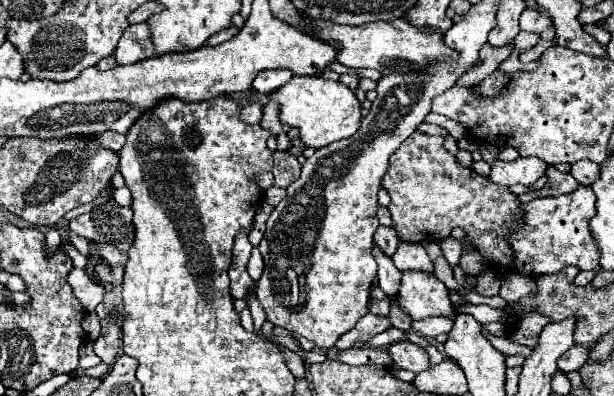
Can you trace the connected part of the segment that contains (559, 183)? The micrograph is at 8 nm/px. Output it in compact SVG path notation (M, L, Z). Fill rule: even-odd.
M548 165L546 176L548 181L544 184L542 190L520 194L518 200L520 200L520 202L528 202L528 200L534 200L534 198L540 198L540 196L560 196L560 194L570 194L570 192L574 192L574 190L580 186L578 182L574 182L574 176L572 176L572 174L562 174L562 172L552 165Z

